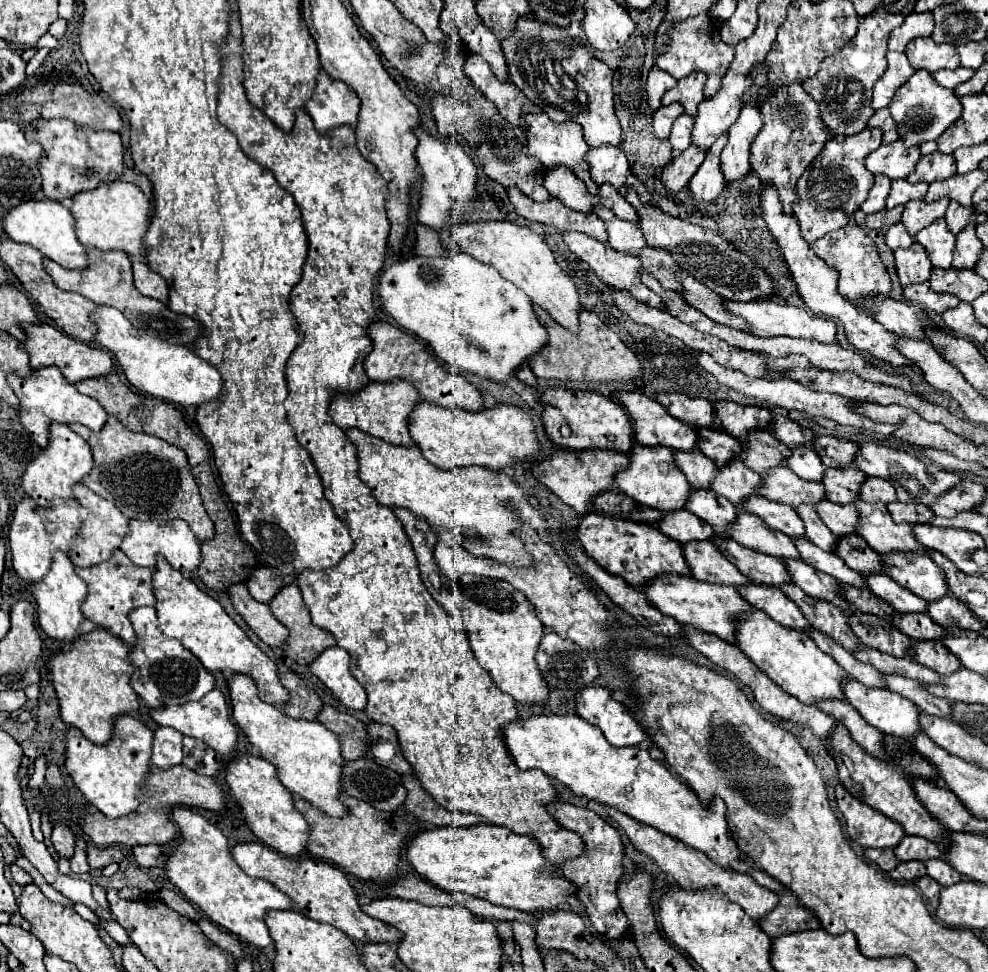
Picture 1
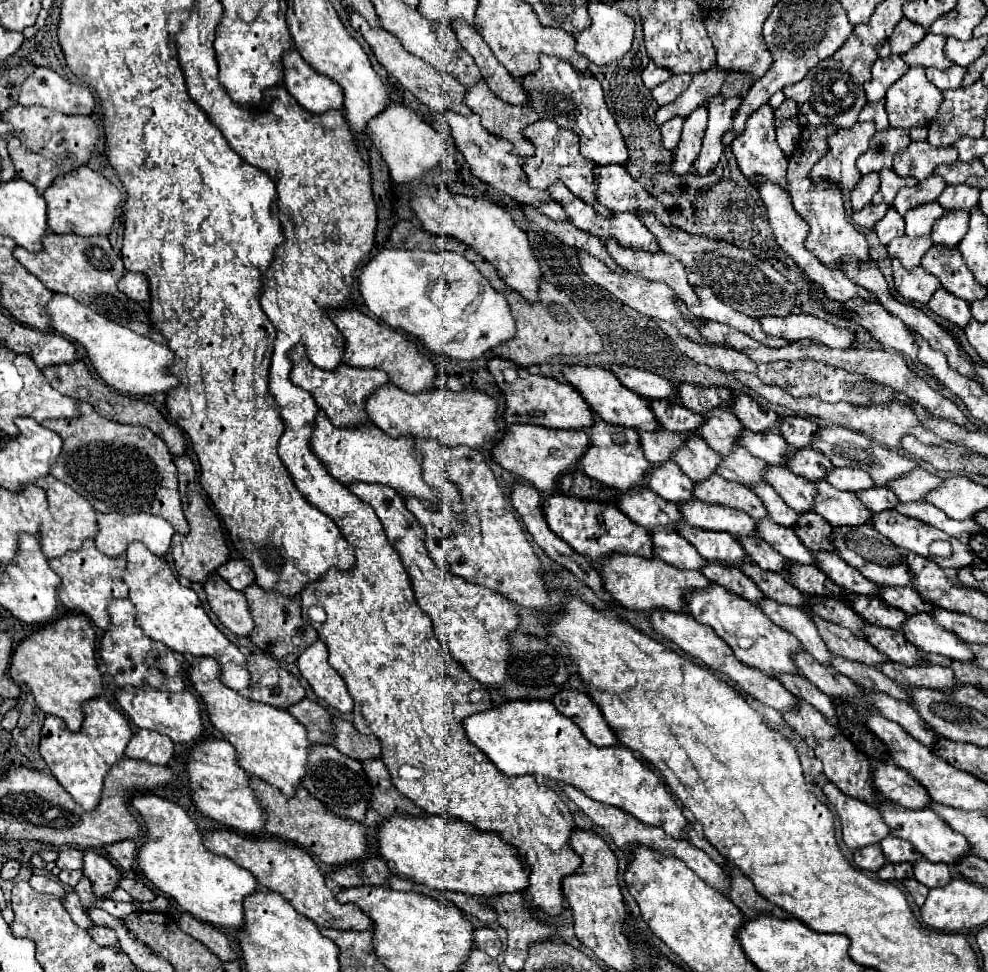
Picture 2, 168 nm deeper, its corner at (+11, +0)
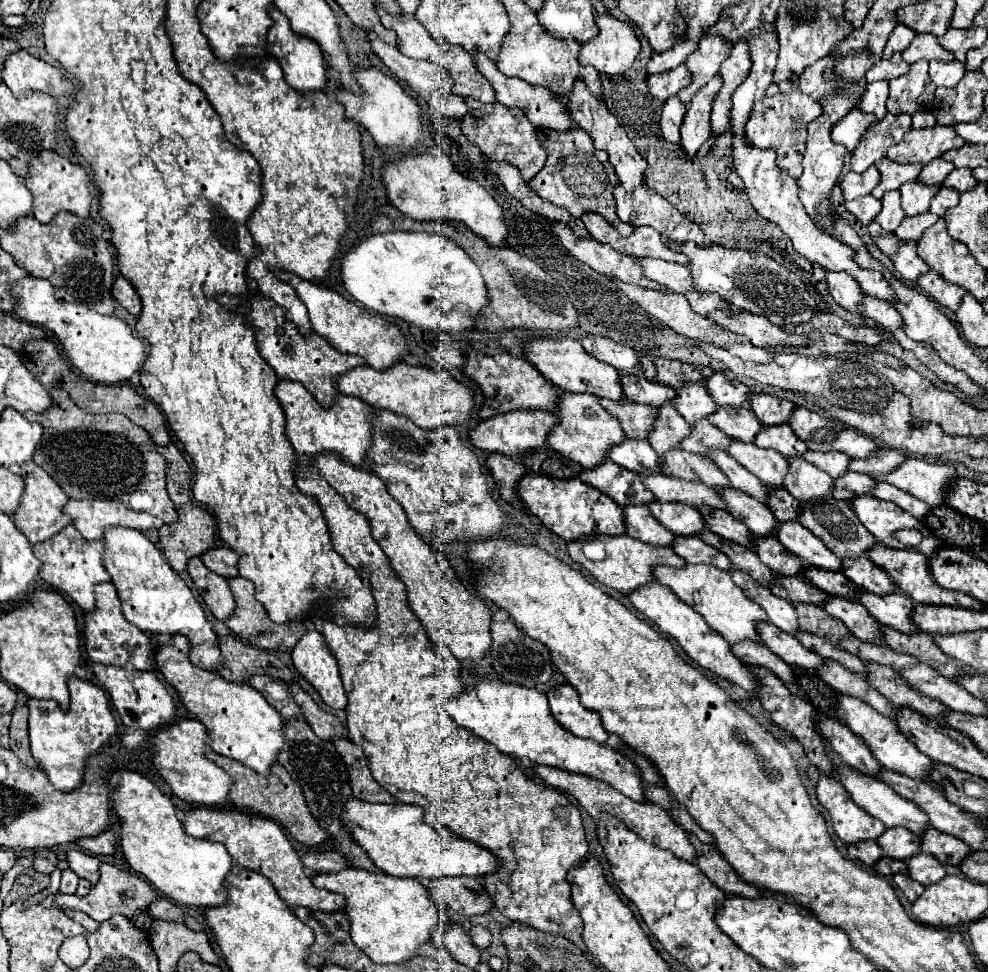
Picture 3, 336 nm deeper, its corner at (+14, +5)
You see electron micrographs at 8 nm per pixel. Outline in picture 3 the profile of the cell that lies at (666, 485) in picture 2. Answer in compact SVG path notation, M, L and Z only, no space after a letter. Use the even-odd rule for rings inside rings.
M625 438L621 444L615 444L609 450L609 458L637 474L651 474L661 472L659 468L659 454L653 452L653 448L647 444L647 440L633 440Z

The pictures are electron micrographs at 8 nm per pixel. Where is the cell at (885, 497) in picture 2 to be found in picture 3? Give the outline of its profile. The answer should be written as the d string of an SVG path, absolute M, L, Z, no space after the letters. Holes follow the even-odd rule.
M845 472L845 476L833 480L833 498L851 500L861 494L869 494L877 482L871 476L861 476L857 472Z

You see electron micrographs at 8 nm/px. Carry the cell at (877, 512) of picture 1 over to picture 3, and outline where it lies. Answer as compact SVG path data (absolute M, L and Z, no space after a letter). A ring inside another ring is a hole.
M791 456L789 472L785 474L785 490L797 500L815 500L831 496L833 478L827 472L821 472L817 466L809 464L799 456Z

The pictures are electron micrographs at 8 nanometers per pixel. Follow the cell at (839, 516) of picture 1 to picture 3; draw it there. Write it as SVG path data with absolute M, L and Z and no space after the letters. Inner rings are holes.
M731 438L727 452L741 466L745 466L751 474L755 474L763 484L783 486L783 478L785 478L789 466L787 466L785 456L781 456L779 452L757 448L755 444L745 444L735 438Z

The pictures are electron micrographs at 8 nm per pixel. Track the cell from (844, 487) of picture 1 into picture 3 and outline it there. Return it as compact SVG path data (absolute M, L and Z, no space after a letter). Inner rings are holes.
M781 424L781 426L763 426L761 432L757 434L755 444L759 448L773 448L777 452L781 452L785 458L787 456L801 456L807 446L803 440L799 440L793 430L789 428L789 424Z

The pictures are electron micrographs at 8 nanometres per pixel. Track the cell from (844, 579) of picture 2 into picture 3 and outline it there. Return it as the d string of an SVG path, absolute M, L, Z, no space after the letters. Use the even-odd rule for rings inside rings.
M799 522L777 524L775 536L789 552L799 556L805 564L823 570L841 570L841 560L837 560L837 556L833 556L833 552L829 552L829 548L825 548L825 544Z

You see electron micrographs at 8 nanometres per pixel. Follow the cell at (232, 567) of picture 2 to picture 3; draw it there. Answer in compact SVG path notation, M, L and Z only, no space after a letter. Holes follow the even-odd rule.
M219 546L219 548L211 548L207 550L201 560L207 564L209 570L225 576L225 578L233 578L237 576L237 562L239 562L239 556L237 552L233 552L231 548L227 546Z

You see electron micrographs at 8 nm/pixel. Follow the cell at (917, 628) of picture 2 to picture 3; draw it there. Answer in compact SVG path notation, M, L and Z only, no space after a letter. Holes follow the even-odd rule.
M861 588L859 602L883 626L893 626L901 632L915 632L917 630L917 626L911 622L911 612L915 608L915 600L911 600L903 592L893 592L889 596L877 596L877 594L865 592Z

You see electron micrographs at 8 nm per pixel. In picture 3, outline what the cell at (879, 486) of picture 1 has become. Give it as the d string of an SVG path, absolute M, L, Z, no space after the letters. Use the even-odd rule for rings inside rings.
M807 450L803 458L811 464L815 464L817 468L821 468L823 472L827 472L831 478L839 478L839 476L843 476L843 472L849 470L849 456L845 456L843 452L813 452L813 450Z

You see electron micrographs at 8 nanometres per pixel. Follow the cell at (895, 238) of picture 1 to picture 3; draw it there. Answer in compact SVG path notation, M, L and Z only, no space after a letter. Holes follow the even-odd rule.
M893 190L893 192L887 192L883 198L883 210L877 214L875 222L887 230L887 232L895 232L895 228L901 224L901 220L905 218L905 212L901 208L901 194L899 190Z

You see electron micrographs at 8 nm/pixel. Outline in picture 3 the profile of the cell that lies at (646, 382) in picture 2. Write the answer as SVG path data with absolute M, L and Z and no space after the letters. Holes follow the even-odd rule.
M587 336L581 340L585 352L589 352L591 356L595 356L597 360L611 364L613 368L617 368L619 374L631 374L635 370L635 366L639 364L639 354L633 352L633 348L625 346L625 344L617 344L609 338L603 336Z

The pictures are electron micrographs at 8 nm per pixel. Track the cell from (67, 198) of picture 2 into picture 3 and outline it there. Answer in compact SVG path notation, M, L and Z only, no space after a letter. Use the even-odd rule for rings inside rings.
M53 150L41 152L37 160L29 162L29 176L23 180L23 184L33 194L33 216L43 224L51 222L51 218L61 210L69 210L81 218L89 216L93 200L93 186L89 174L79 164L69 162L67 158L55 154Z

